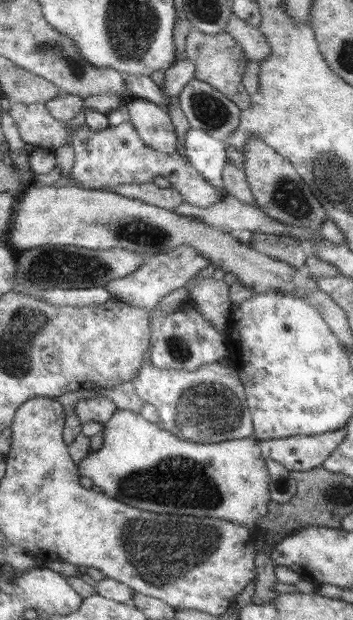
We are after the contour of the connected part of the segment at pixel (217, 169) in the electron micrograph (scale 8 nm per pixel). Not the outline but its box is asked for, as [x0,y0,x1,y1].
[186,128,227,195]

